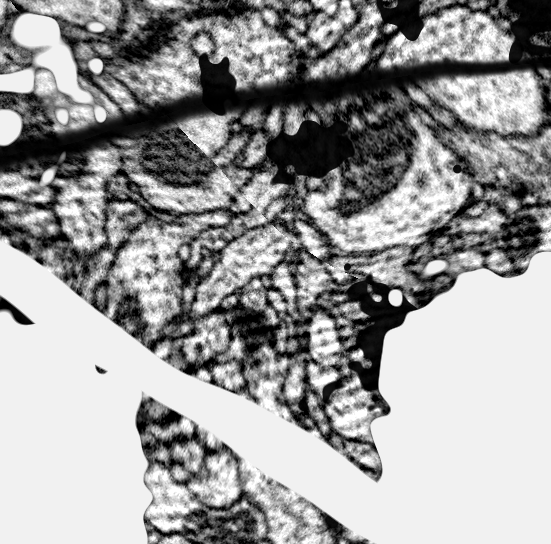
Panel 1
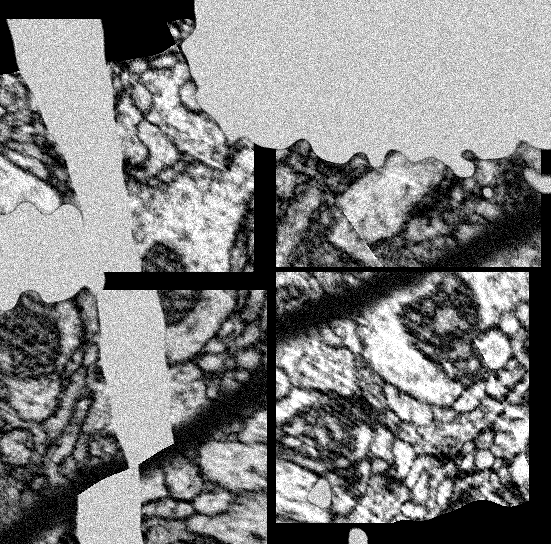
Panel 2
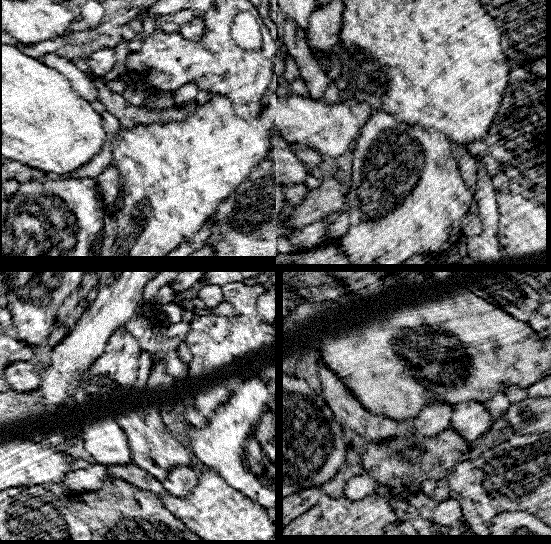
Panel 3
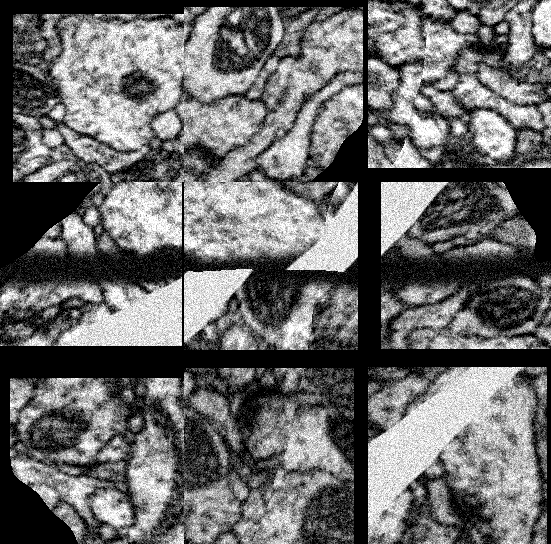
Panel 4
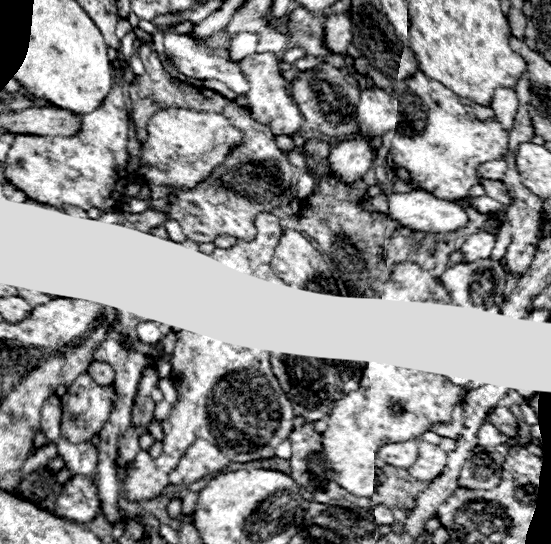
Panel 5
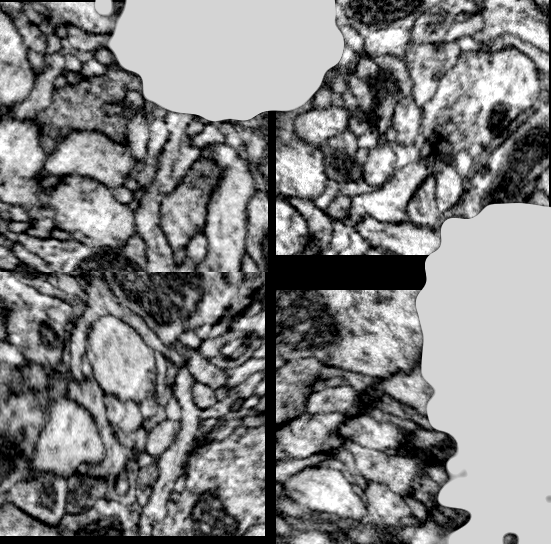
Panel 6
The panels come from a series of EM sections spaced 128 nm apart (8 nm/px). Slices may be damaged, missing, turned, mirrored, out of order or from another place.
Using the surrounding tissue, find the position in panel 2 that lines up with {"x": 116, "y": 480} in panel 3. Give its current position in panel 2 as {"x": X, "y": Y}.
{"x": 152, "y": 512}

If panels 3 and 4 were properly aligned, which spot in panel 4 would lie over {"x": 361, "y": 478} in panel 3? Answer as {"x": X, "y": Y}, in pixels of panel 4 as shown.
{"x": 303, "y": 20}

